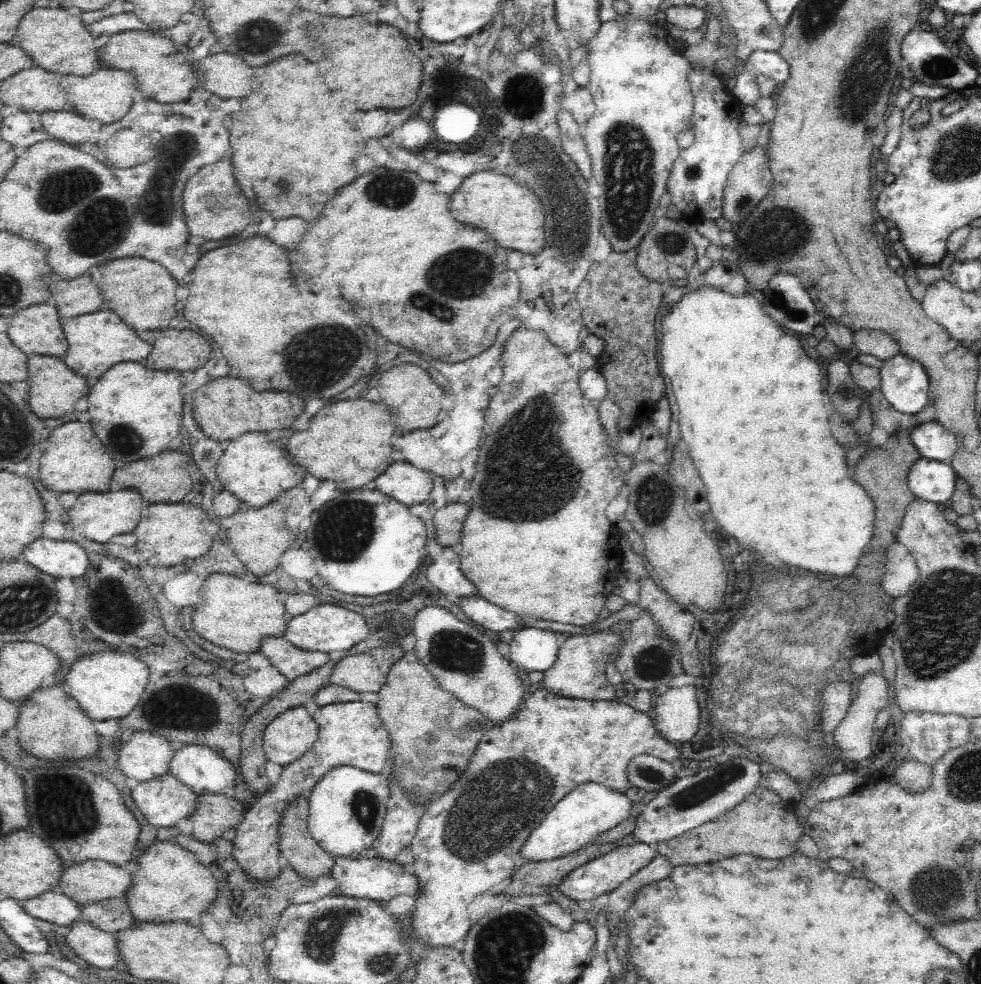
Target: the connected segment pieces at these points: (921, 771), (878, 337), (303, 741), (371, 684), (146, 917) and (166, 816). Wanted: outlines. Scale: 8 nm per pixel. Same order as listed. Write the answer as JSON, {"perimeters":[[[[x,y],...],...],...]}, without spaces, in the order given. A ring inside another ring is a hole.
{"perimeters":[[[[910,759],[896,767],[894,780],[901,789],[910,794],[922,793],[932,784],[933,767]]],[[[870,328],[852,330],[852,343],[858,354],[872,354],[882,361],[899,353],[898,343],[883,330]]],[[[304,706],[284,711],[264,731],[263,749],[272,762],[282,767],[299,759],[318,738],[318,725]]],[[[393,645],[392,648],[373,648],[362,654],[345,656],[341,658],[333,668],[331,674],[331,684],[342,686],[354,692],[373,692],[377,693],[386,683],[386,674],[390,666],[403,654],[400,645]]],[[[156,841],[145,848],[136,863],[140,870],[124,898],[136,920],[156,925],[186,921],[199,927],[200,917],[210,914],[220,894],[220,882],[193,852],[171,842]]],[[[170,773],[148,782],[132,783],[131,795],[146,820],[158,828],[174,827],[180,820],[189,819],[197,809],[199,797],[189,786]]]]}

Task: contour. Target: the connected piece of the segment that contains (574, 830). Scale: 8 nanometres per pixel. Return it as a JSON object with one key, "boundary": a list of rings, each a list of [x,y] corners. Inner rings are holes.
{"boundary":[[[595,782],[578,785],[548,811],[544,820],[526,838],[518,853],[528,863],[539,863],[566,856],[592,843],[603,832],[618,826],[632,815],[631,808],[632,801],[620,791],[610,790]]]}

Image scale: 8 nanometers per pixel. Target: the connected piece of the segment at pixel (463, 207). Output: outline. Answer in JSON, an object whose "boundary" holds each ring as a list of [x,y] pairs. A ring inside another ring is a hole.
{"boundary":[[[476,172],[468,176],[462,186],[450,196],[450,204],[460,202],[454,204],[454,216],[458,222],[486,230],[488,236],[492,236],[502,248],[518,250],[524,254],[540,254],[540,250],[544,248],[544,212],[538,198],[518,184],[512,178],[496,172]]]}

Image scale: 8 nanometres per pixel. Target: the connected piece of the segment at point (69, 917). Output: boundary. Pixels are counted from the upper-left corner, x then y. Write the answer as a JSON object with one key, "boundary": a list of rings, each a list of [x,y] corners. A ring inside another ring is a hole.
{"boundary":[[[59,891],[46,892],[34,900],[20,903],[30,916],[58,926],[71,927],[76,921],[84,920],[80,906]]]}

